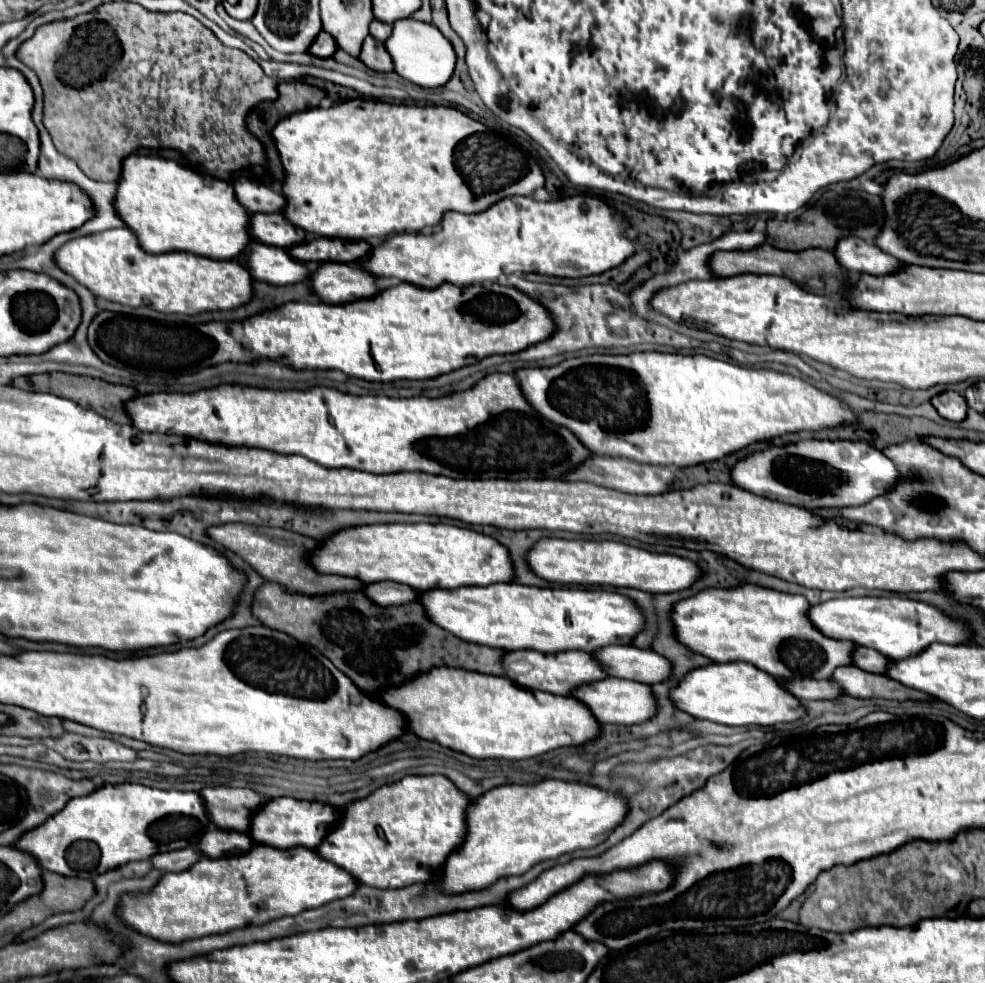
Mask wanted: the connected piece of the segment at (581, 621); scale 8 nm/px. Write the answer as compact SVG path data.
M500 583L486 585L484 589L432 589L432 593L420 593L420 605L424 605L430 621L436 621L436 625L462 641L504 651L536 649L556 653L584 649L592 653L606 645L630 645L632 637L644 627L642 613L628 597L604 589L550 589Z

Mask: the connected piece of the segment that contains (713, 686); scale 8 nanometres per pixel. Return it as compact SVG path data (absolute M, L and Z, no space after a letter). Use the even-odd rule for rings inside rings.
M710 663L688 671L682 681L670 689L670 701L696 719L708 719L722 725L774 725L790 723L804 715L800 699L780 689L780 683L768 673L748 663Z

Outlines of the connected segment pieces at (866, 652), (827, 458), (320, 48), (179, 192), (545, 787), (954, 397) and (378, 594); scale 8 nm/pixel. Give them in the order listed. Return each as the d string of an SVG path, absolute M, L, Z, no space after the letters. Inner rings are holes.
M856 647L854 653L852 653L852 665L856 665L858 669L864 669L868 673L884 673L886 671L886 665L890 661L876 653L874 649L864 649L864 647Z
M800 441L786 447L770 447L738 461L732 469L734 485L768 499L802 509L858 507L888 493L900 473L888 457L862 441Z
M322 31L322 33L316 37L316 41L312 43L310 53L316 55L316 57L332 57L336 49L338 49L338 45L336 45L334 37L330 37L326 31Z
M158 153L130 155L124 161L114 205L148 253L186 251L210 259L234 259L252 239L248 237L250 213L238 203L230 183L198 175Z
M544 779L534 785L500 785L486 791L482 797L472 801L468 807L468 833L464 845L454 851L442 869L440 889L444 893L466 893L490 887L500 877L522 875L530 867L540 861L556 859L564 853L572 853L576 849L590 849L598 843L606 841L620 821L624 821L624 813L628 813L628 801L622 793L612 793L594 785L578 783L578 781L562 781L562 779Z
M944 391L940 395L936 395L932 399L932 405L936 407L936 411L948 419L948 421L964 421L966 419L966 411L968 411L968 403L964 401L964 397L956 391Z
M380 581L380 583L366 583L362 593L374 601L376 605L402 605L402 603L410 603L416 601L418 591L408 587L408 585L400 585L400 583L392 583L392 581Z

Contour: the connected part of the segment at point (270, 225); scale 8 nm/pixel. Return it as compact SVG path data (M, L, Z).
M256 213L250 221L250 233L254 239L264 241L266 245L276 245L282 249L290 249L300 241L306 241L306 233L296 229L296 225L288 225L282 213Z

